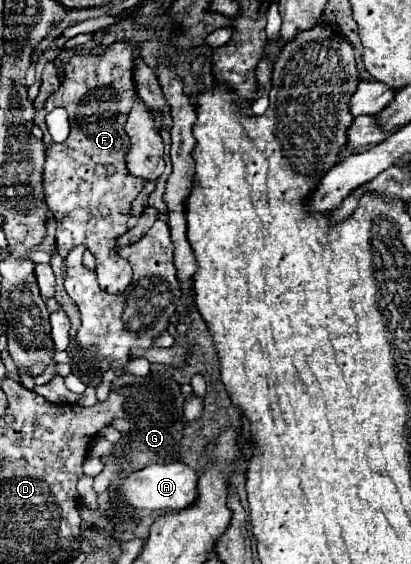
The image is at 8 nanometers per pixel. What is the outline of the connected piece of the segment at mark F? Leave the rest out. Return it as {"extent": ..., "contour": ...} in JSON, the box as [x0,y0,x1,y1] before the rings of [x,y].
{"extent":[35,43,145,293],"contour":[[[115,43],[103,57],[93,55],[75,55],[65,65],[65,83],[47,99],[45,113],[53,111],[55,107],[63,107],[69,113],[71,133],[63,143],[55,143],[47,135],[45,119],[39,115],[35,123],[43,129],[43,143],[47,145],[45,151],[45,171],[43,171],[43,187],[45,187],[45,199],[49,209],[53,211],[53,217],[57,219],[57,251],[61,257],[65,257],[73,247],[87,245],[89,251],[95,255],[99,285],[105,287],[109,293],[123,293],[127,285],[131,283],[133,272],[129,263],[119,255],[111,255],[111,249],[115,245],[115,239],[127,231],[127,221],[131,217],[131,203],[137,199],[141,189],[145,187],[143,179],[137,179],[135,175],[129,175],[127,167],[121,167],[121,161],[125,161],[125,121],[121,115],[127,115],[131,111],[133,101],[137,99],[135,87],[133,87],[133,65],[135,65],[135,53],[129,43]]]}

